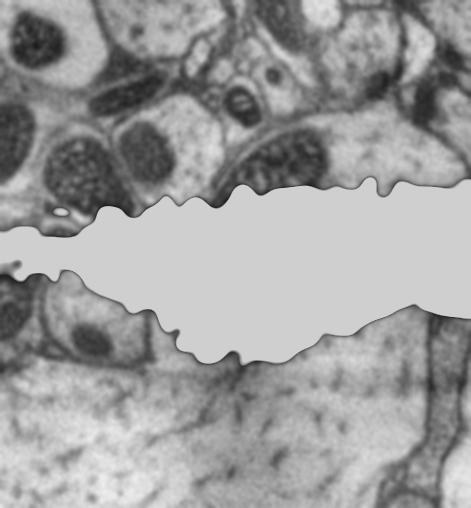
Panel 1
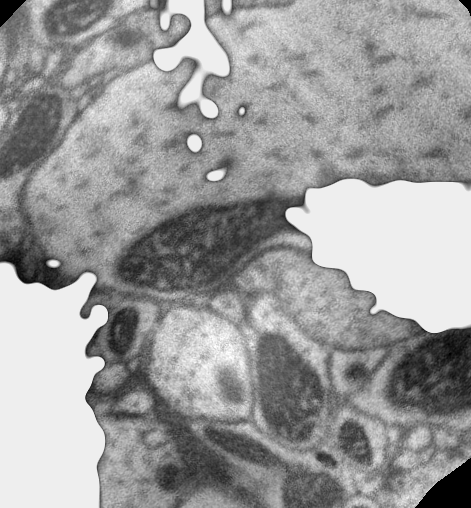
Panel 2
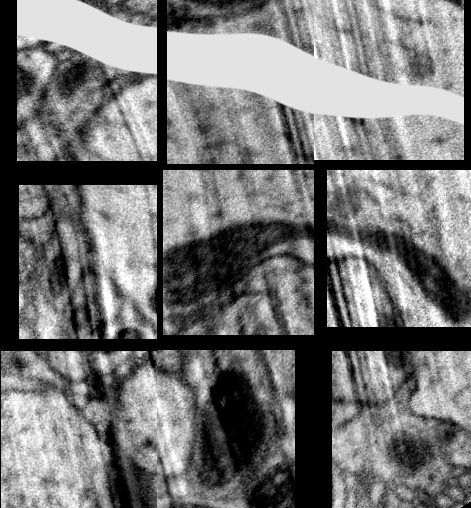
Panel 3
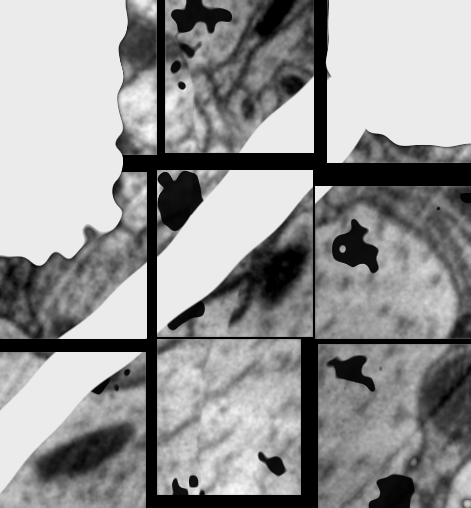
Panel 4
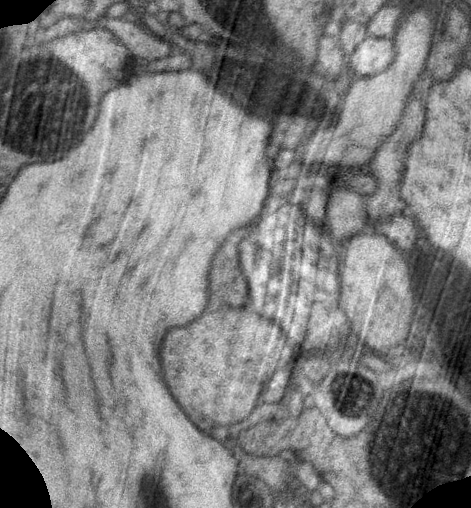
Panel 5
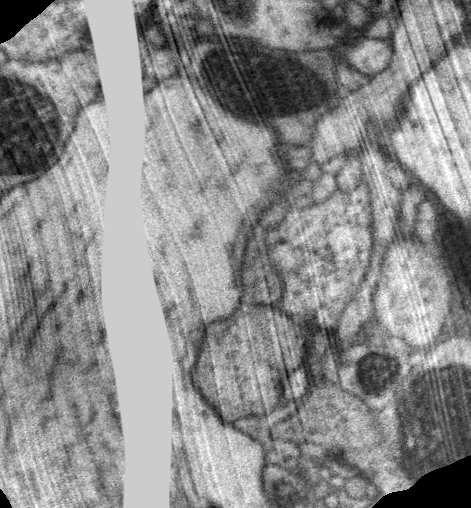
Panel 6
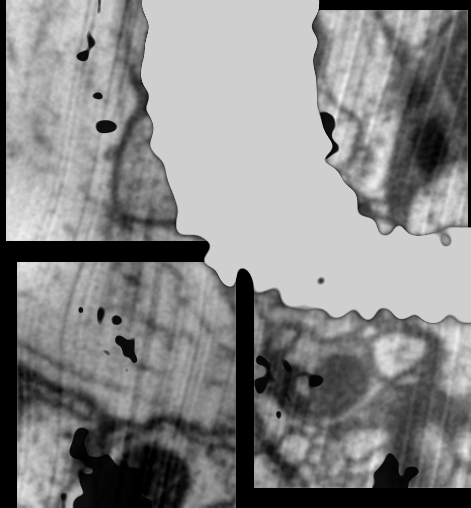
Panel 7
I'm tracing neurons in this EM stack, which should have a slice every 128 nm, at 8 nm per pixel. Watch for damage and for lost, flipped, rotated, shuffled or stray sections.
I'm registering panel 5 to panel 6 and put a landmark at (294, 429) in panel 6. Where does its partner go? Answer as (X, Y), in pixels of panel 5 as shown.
(264, 432)

